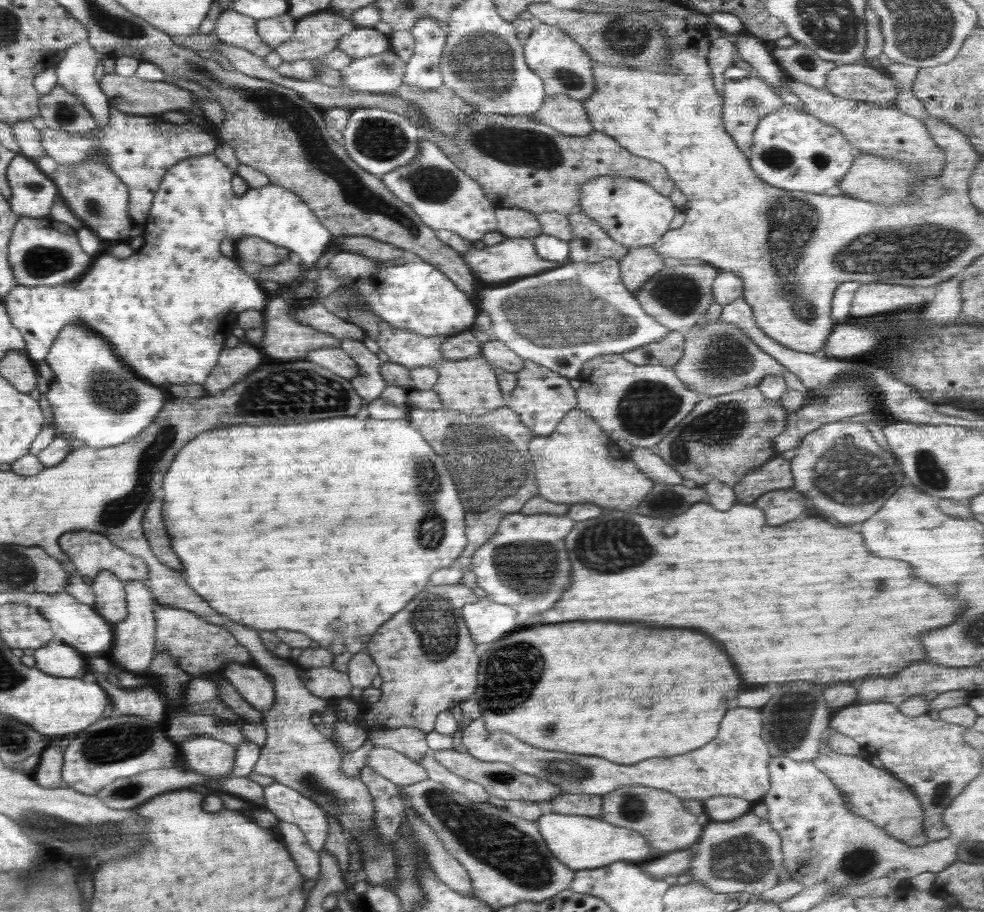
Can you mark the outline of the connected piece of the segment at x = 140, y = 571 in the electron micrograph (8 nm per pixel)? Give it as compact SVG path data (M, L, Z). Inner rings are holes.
M90 530L70 531L66 536L62 535L59 542L62 550L66 552L66 556L70 558L69 570L76 572L81 577L88 576L88 578L94 579L98 572L104 570L114 573L123 581L138 580L144 585L148 583L149 565L142 558L132 556L130 552L118 548L116 544L98 532L90 532Z

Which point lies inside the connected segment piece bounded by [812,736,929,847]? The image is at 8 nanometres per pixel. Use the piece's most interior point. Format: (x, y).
(873, 793)

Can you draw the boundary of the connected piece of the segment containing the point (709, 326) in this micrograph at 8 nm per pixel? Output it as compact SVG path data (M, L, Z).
M718 318L711 322L702 325L703 320L696 323L692 328L684 332L684 354L682 358L671 366L671 369L676 372L676 376L682 380L682 384L688 390L694 390L701 395L701 399L710 396L722 396L728 392L738 392L742 388L757 387L766 376L782 376L787 368L782 366L778 360L770 356L770 354L758 347L740 327L732 325Z

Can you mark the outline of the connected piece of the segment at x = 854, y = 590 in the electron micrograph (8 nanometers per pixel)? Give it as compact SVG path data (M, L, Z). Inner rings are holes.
M698 502L672 520L656 520L656 518L624 514L624 512L602 512L602 516L598 518L574 523L572 530L564 536L564 546L565 550L568 550L568 558L574 572L574 580L570 584L572 588L564 592L562 600L558 600L558 604L550 612L540 614L544 622L556 624L556 622L574 622L574 620L618 620L618 622L648 620L640 624L700 630L714 636L714 640L722 642L726 652L730 652L732 660L736 662L742 680L748 684L770 684L770 682L782 684L782 682L798 682L798 680L812 682L812 684L838 684L838 682L854 682L856 678L864 678L864 676L898 674L910 662L926 659L926 651L922 642L918 642L918 634L952 624L958 618L958 614L966 608L964 604L948 596L944 590L934 588L928 582L918 582L912 574L910 564L902 560L880 558L868 552L862 534L850 532L848 526L834 528L824 518L806 518L804 522L790 522L790 524L782 524L780 528L772 528L764 520L764 511L756 508L754 504L750 506L738 502L734 508L730 508L730 512L728 510L718 512L709 503Z

